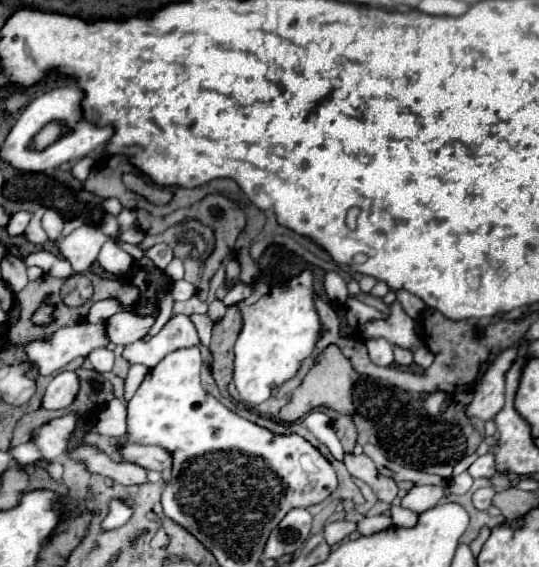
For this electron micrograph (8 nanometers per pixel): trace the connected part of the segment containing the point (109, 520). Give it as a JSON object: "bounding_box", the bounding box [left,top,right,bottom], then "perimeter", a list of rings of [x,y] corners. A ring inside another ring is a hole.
{"bounding_box":[102,498,132,530],"perimeter":[[[114,498],[108,502],[108,514],[102,520],[102,530],[116,530],[124,526],[132,518],[132,506],[120,498]]]}

